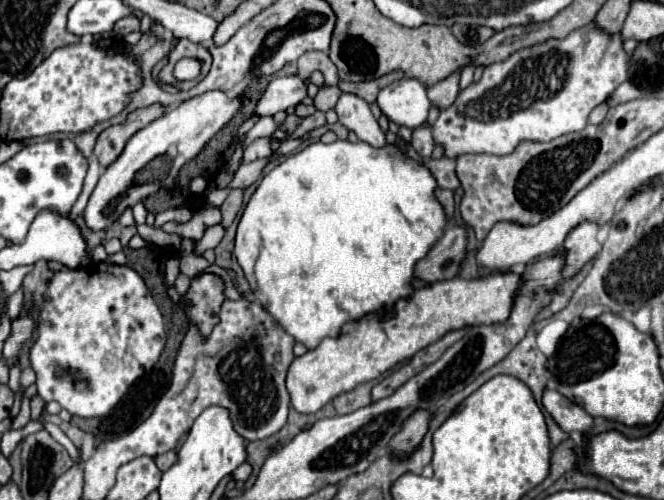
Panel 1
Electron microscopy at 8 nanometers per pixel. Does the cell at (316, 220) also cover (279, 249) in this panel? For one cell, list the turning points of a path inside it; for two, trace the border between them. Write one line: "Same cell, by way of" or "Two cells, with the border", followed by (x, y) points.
Same cell, by way of (280, 251)

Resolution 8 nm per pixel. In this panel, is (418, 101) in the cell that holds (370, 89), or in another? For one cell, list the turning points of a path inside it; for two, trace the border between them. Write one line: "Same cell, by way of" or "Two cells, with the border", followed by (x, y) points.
Two cells, with the border (376, 102), (378, 92), (380, 92), (382, 88), (385, 88), (386, 86), (392, 84), (392, 82), (395, 82), (396, 80), (405, 77)

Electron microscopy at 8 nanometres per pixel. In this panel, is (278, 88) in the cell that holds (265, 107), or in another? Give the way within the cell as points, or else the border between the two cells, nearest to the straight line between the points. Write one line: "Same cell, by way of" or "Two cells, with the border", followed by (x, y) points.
Same cell, by way of (273, 96)

